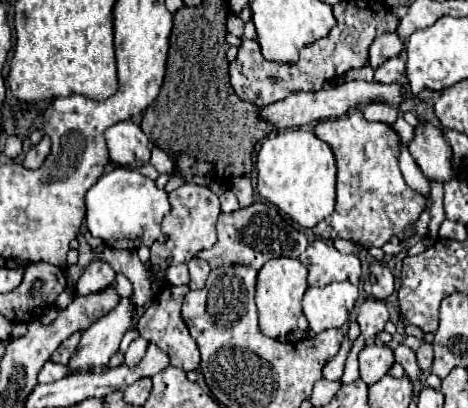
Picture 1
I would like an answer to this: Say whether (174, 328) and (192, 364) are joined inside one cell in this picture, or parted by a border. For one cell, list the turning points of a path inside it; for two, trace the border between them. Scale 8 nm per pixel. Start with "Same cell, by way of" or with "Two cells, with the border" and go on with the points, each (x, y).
Same cell, by way of (180, 346)

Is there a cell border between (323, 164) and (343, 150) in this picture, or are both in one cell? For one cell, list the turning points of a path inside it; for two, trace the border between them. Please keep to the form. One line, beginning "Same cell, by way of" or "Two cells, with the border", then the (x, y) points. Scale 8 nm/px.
Two cells, with the border (311, 128), (311, 131), (320, 140), (323, 140), (330, 146), (337, 166), (336, 209), (331, 216), (322, 220), (313, 229)

